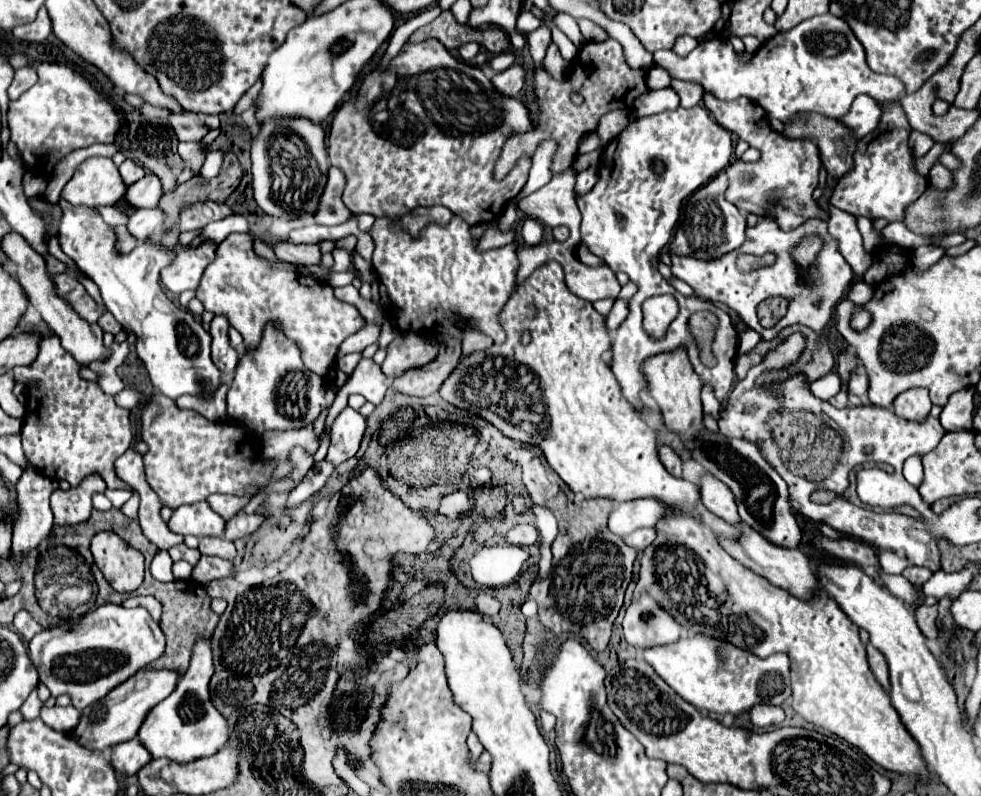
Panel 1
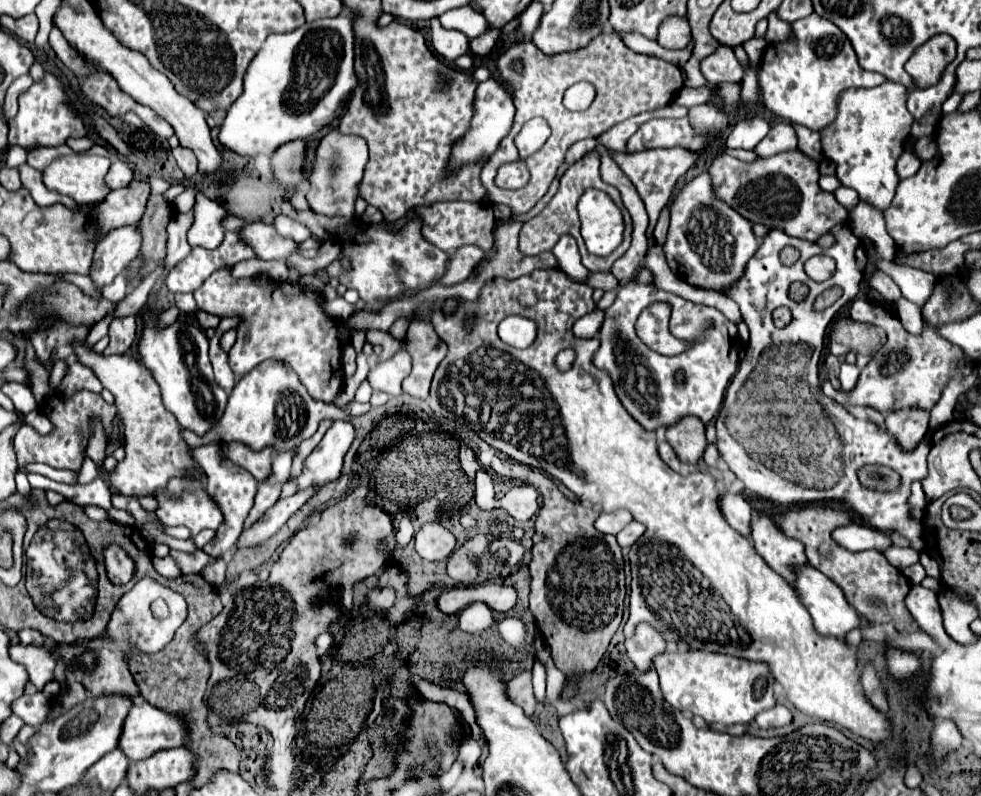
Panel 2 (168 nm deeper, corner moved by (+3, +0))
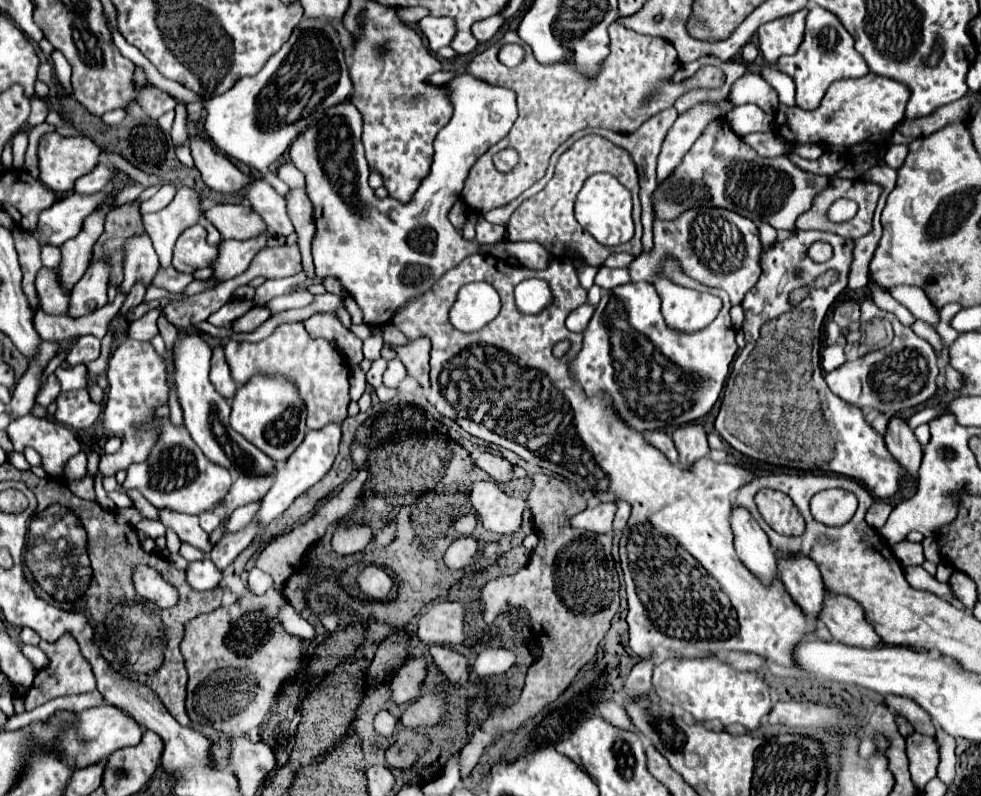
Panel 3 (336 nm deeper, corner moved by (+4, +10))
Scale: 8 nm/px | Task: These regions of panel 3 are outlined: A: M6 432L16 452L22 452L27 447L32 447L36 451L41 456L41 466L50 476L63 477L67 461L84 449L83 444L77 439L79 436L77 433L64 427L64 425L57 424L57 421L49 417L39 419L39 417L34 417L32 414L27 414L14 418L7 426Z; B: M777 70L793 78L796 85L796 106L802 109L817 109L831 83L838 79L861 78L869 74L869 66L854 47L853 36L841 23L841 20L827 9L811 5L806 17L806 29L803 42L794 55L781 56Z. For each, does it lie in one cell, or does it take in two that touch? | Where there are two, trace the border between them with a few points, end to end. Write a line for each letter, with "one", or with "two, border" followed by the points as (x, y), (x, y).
A: one
B: one

